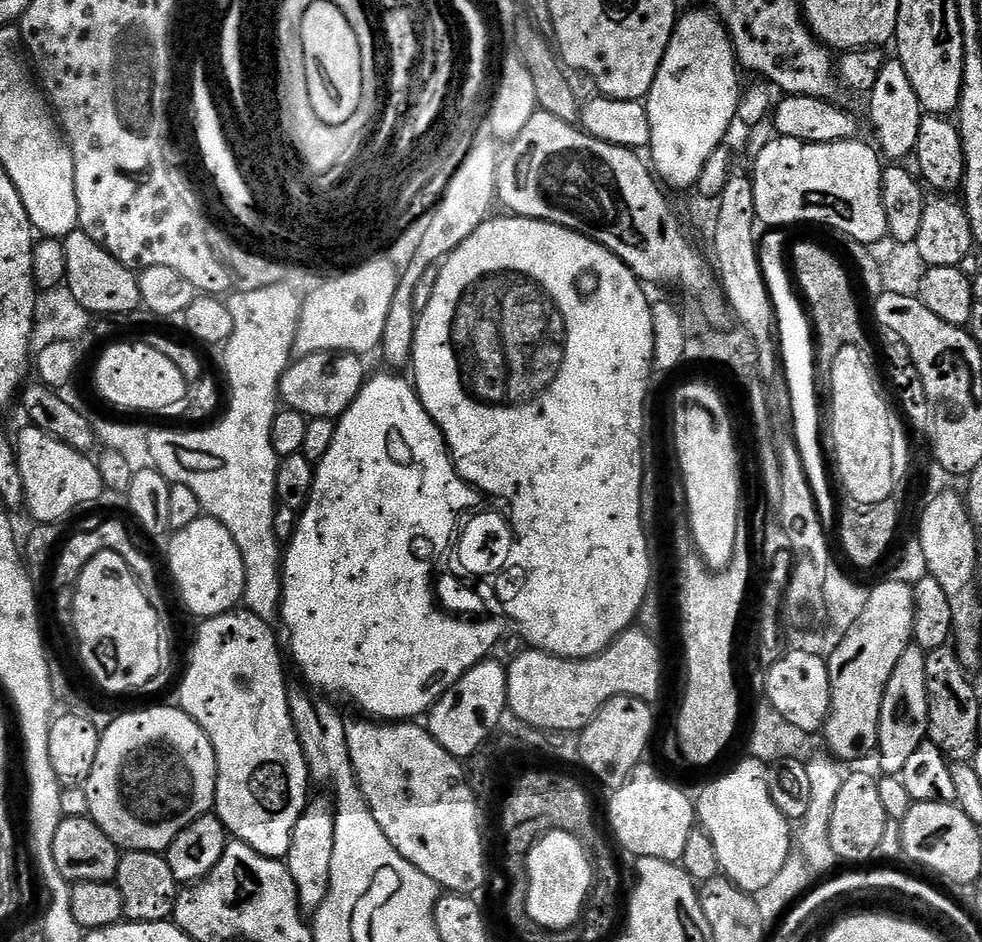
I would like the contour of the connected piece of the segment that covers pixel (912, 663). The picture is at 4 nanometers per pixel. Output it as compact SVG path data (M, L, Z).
M909 646L896 663L892 671L880 711L880 725L878 726L878 757L880 756L880 772L885 776L899 776L902 766L918 750L920 744L925 743L928 735L928 691L926 690L926 658L925 649Z

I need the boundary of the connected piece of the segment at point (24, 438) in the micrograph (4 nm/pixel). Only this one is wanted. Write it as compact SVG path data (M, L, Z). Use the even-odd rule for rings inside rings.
M24 426L20 432L20 437L15 437L15 451L18 469L21 470L22 486L24 487L24 503L26 512L33 516L35 523L59 525L60 520L67 518L71 512L76 512L79 508L84 508L87 504L92 504L100 495L105 495L106 489L100 470L95 459L91 455L74 450L62 442L55 440L50 434L46 434L41 428Z

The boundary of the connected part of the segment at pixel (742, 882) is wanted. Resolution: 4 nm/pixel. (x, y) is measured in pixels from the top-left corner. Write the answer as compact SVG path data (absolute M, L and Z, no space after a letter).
M745 758L737 768L706 785L694 800L699 827L714 844L719 871L742 891L753 894L759 894L778 878L778 870L788 864L794 852L794 832L788 829L790 821L774 806L774 798L770 798L768 770L765 761Z

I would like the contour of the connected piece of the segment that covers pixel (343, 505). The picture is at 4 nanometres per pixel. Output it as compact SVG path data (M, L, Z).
M383 371L377 376L369 375L365 379L358 398L354 398L352 405L336 420L336 433L334 442L330 442L330 450L326 450L324 457L315 465L316 477L312 483L312 493L308 503L299 513L292 539L287 542L282 552L278 620L279 623L284 623L284 628L288 631L287 655L290 660L292 655L301 678L305 680L301 681L309 689L327 694L329 697L345 696L361 708L359 711L365 717L375 721L412 722L431 710L440 696L446 694L446 690L450 690L450 686L454 686L458 678L462 678L462 674L466 674L475 664L481 664L495 653L492 651L495 650L496 643L504 636L505 621L461 618L437 606L437 593L434 591L434 577L432 578L432 559L435 558L436 552L443 553L447 549L457 530L461 515L469 508L477 508L480 505L480 493L456 473L456 465L452 462L452 455L448 453L448 444L444 440L444 435L422 406L415 387L409 381L407 384L400 374Z

